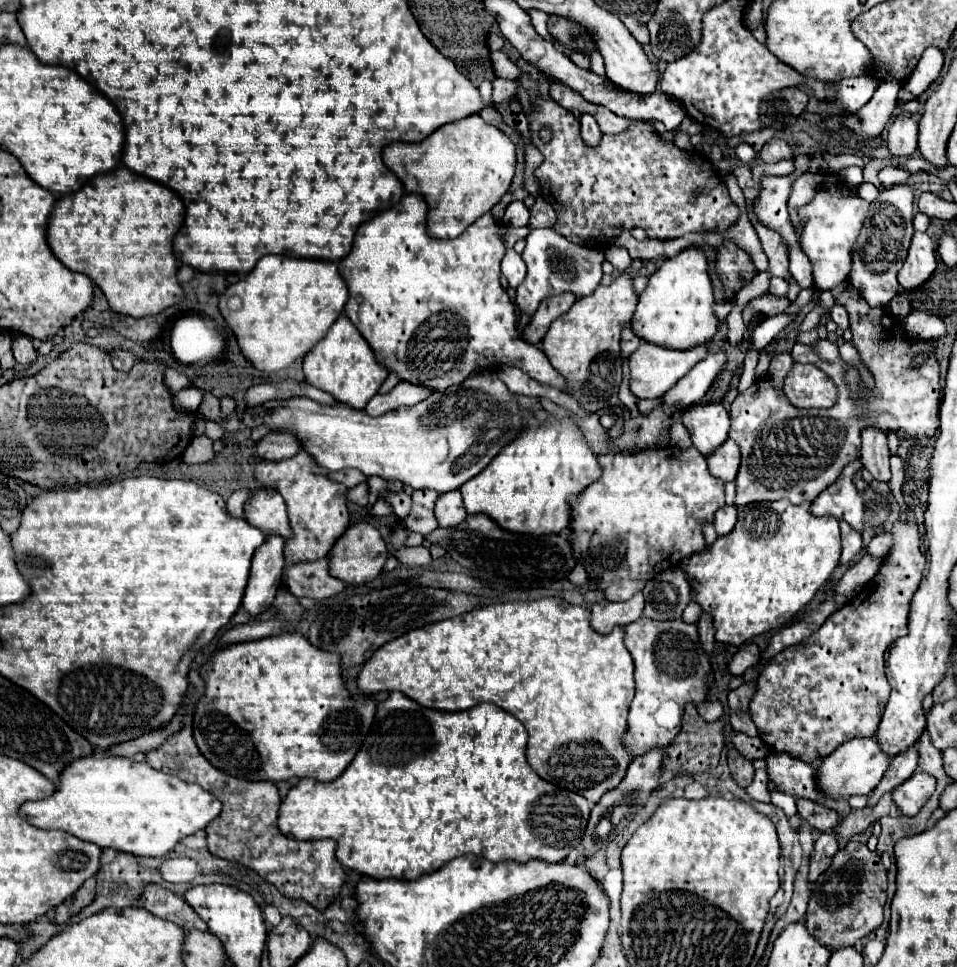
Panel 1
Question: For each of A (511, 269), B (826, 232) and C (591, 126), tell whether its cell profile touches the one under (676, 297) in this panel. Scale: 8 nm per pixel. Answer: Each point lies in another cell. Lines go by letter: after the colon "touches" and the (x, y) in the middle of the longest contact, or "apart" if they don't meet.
A: apart
B: apart
C: apart

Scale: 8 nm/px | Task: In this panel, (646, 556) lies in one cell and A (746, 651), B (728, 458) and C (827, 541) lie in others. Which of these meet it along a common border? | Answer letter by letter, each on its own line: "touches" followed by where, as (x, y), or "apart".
A: apart
B: touches (711, 473)
C: touches (698, 551)

